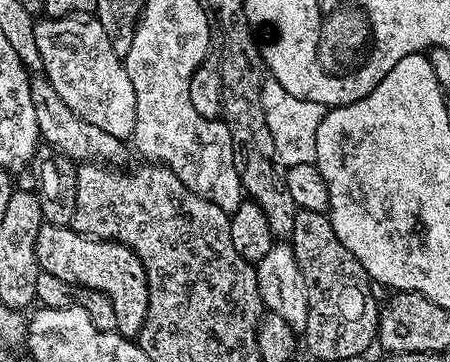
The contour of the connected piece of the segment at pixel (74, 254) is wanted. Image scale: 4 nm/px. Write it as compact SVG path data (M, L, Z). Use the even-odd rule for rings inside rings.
M43 223L40 235L36 235L36 259L41 272L108 295L112 307L116 307L117 332L124 337L137 338L144 327L144 315L148 315L148 279L140 259L126 245L87 237L65 225Z

